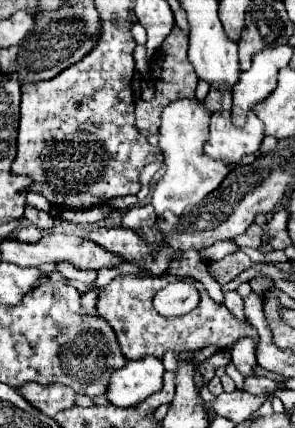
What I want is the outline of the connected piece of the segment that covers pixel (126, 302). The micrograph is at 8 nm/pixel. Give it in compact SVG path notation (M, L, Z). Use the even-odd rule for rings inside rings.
M118 275L106 287L100 287L96 309L116 331L120 349L128 359L140 359L146 355L162 357L170 349L180 353L180 351L196 351L196 349L210 347L210 345L218 347L220 351L226 351L226 349L232 349L232 345L244 337L252 339L254 345L258 345L260 339L258 339L256 327L252 327L252 323L238 321L224 303L212 301L202 283L198 283L194 279L186 279L186 281L190 281L198 289L200 305L194 311L190 311L188 315L172 317L172 319L160 317L152 307L154 293L158 289L162 289L162 277Z

